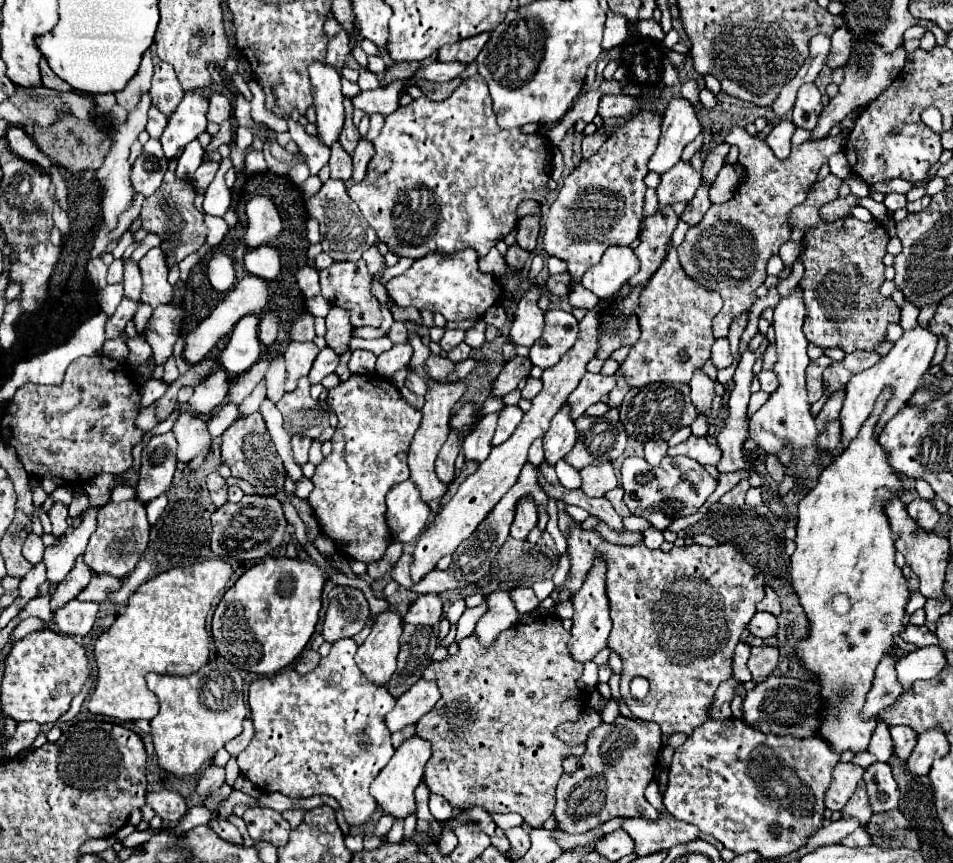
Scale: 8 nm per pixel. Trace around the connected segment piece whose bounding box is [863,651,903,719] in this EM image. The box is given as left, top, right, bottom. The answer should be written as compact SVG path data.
M893 651L893 653L887 653L881 659L881 663L877 665L873 687L867 695L863 719L875 717L881 709L887 709L889 705L893 705L893 701L903 693L901 691L901 681L897 679L897 673L895 673L897 659L901 659L901 653Z

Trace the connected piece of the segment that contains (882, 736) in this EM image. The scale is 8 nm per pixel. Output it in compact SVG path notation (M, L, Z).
M877 719L877 729L871 737L871 745L869 745L869 753L873 753L879 761L887 761L893 755L893 747L891 747L893 739L889 735L889 727L885 727L885 723L881 719Z

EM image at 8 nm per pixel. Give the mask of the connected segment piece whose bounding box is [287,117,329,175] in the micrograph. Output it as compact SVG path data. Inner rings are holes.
M287 117L287 123L289 123L291 139L297 143L299 153L305 157L309 175L317 175L321 171L321 167L329 161L329 147L323 147L315 135L307 135L303 125L299 125L291 117Z

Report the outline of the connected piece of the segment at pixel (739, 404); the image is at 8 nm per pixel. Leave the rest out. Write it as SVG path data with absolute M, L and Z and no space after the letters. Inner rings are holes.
M745 351L741 357L733 381L735 387L729 397L729 419L725 429L717 435L717 445L723 453L721 463L717 463L719 473L733 473L733 471L751 471L749 463L745 461L743 453L743 443L749 427L749 417L747 417L747 403L749 403L749 387L753 379L753 363L755 355L751 351Z

